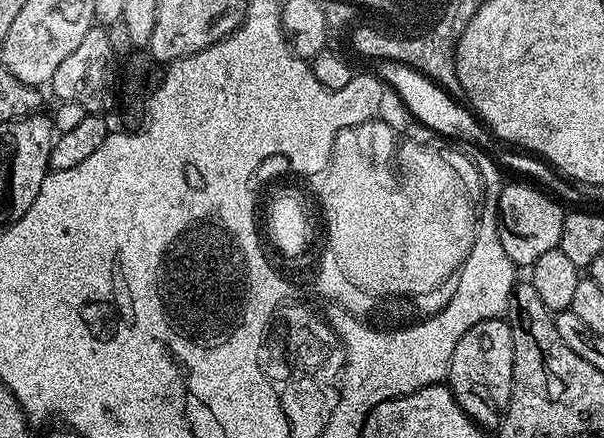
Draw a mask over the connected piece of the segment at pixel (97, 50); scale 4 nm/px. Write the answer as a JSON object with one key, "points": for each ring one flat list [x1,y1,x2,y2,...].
{"points":[[93,26,86,38,82,38,81,44,75,50,70,50,62,66,54,70,50,88,57,92,60,100,81,104,88,114,108,114,112,104,114,108,118,100,118,57,103,27]]}

